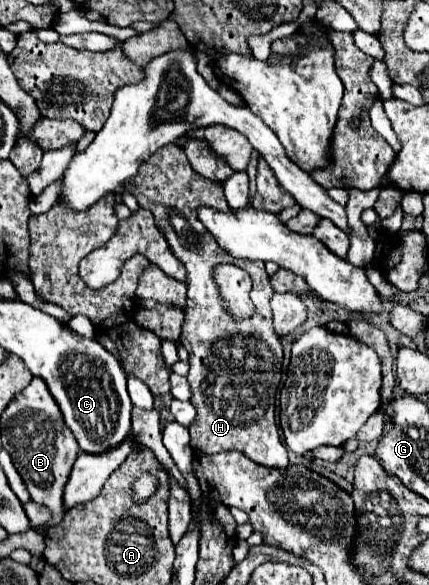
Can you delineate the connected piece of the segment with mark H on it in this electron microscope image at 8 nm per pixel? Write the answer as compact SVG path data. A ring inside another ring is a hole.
M166 144L166 148L158 148L146 164L138 170L138 176L134 180L126 182L124 188L132 192L138 200L138 204L154 214L154 220L164 232L166 242L170 244L170 250L178 260L186 266L186 320L184 320L184 330L180 342L184 348L190 352L190 372L188 372L188 382L192 386L192 404L196 408L196 418L188 426L190 430L190 444L192 450L198 454L218 454L218 452L230 452L230 450L240 450L242 454L250 456L250 460L268 466L268 468L288 468L290 460L286 456L286 448L280 444L280 436L276 430L274 422L274 406L276 406L276 390L280 384L282 376L282 346L280 338L276 336L272 328L272 310L270 310L270 298L274 294L272 284L268 280L268 274L264 270L262 262L250 262L250 260L236 260L228 256L216 240L210 236L210 232L202 226L200 220L196 220L196 206L198 204L222 204L222 212L228 212L228 204L224 198L222 184L204 180L198 172L190 168L190 162L180 146ZM216 264L234 264L250 272L252 278L252 302L254 302L254 312L248 320L236 320L228 316L224 306L220 304L220 296L216 292L216 282L212 278L212 270Z

